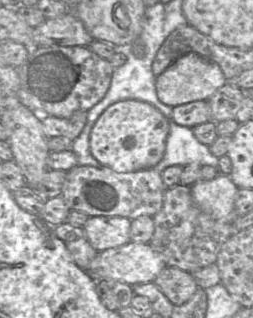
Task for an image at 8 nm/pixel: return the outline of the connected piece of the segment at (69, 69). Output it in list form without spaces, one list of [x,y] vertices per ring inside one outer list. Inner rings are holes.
[[[39,46],[18,67],[19,101],[34,113],[69,119],[75,112],[88,111],[107,93],[113,75],[111,63],[88,46]]]

